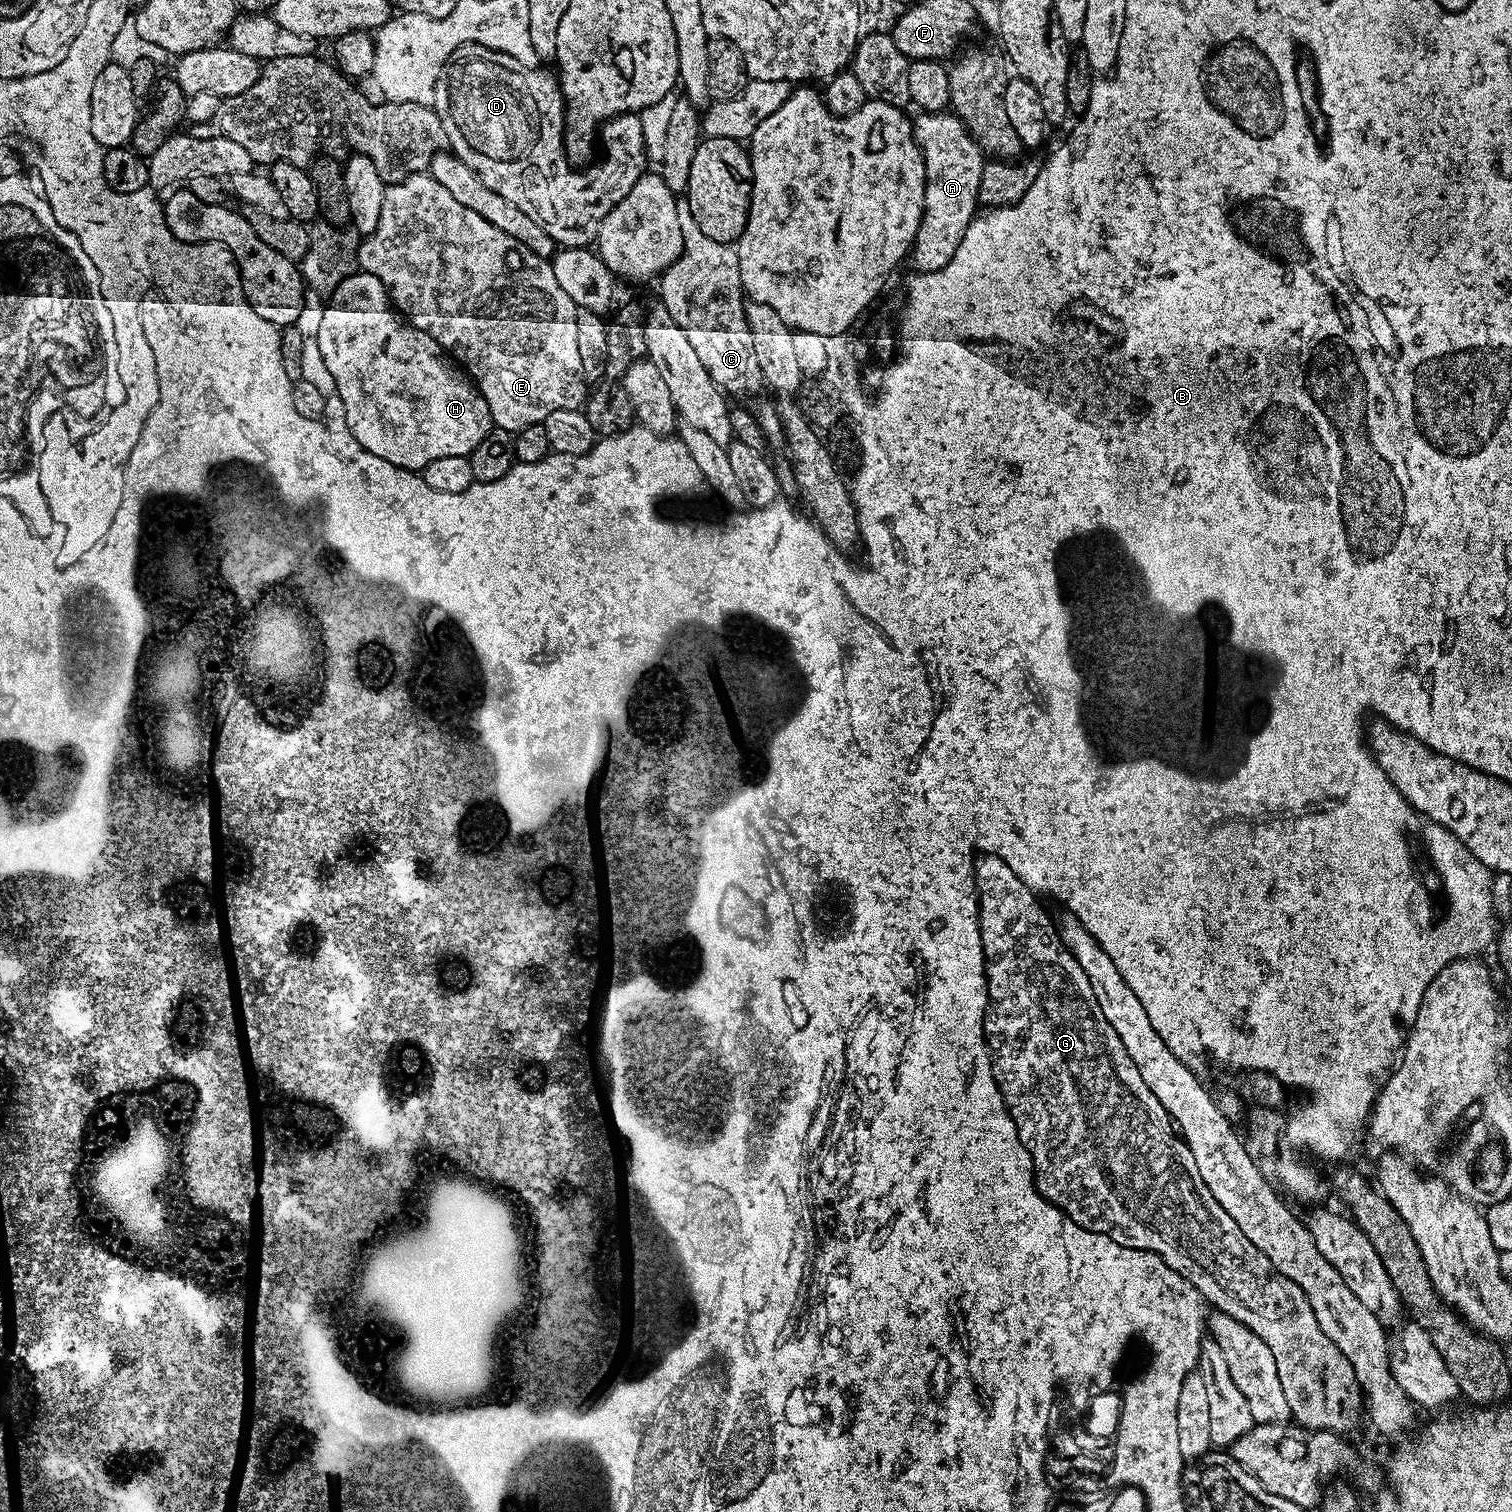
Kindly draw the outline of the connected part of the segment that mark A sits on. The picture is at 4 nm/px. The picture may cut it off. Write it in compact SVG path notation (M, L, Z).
M947 110L943 112L923 112L921 111L915 119L912 120L912 133L916 135L918 146L924 155L924 165L926 166L926 186L924 187L924 213L922 214L922 222L918 226L918 234L912 243L912 251L910 253L910 264L916 267L917 273L933 272L934 270L942 270L942 266L946 266L950 262L950 258L954 258L954 254L958 250L958 246L962 242L962 238L966 234L966 230L970 226L970 222L976 219L978 215L978 205L980 199L978 198L978 182L982 182L982 170L986 163L986 157L982 149L978 146L978 142L968 133L968 128L960 119L956 117L956 113Z

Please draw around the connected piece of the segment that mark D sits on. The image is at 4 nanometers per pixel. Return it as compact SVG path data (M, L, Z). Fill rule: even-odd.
M464 44L452 52L452 57L444 65L431 107L436 109L443 139L452 155L466 162L466 166L470 166L494 194L500 194L506 202L518 206L522 214L530 214L530 218L544 227L557 245L583 248L595 241L606 214L610 214L610 210L618 206L618 202L622 202L646 174L647 168L644 167L649 167L650 161L642 136L642 122L636 114L614 116L604 121L598 132L598 144L604 147L604 157L587 169L588 176L583 176L580 173L583 171L564 153L565 106L560 81L544 68L547 67L527 68L510 58L510 54L490 50L481 44Z

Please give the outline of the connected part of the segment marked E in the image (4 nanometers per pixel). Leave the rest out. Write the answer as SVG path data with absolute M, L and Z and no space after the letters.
M431 174L411 176L397 184L387 185L382 198L382 214L378 214L378 226L361 240L364 241L361 244L359 241L354 252L354 260L359 271L374 274L374 278L378 278L378 282L382 282L382 286L388 292L389 300L392 301L401 317L418 330L425 332L430 338L438 341L441 349L449 357L454 358L455 363L471 377L476 385L476 391L482 394L482 398L490 410L493 425L499 431L515 434L526 426L543 424L545 418L554 414L554 410L580 408L585 403L590 388L583 378L581 356L577 349L575 318L578 309L573 300L567 296L566 290L562 290L562 286L558 286L558 278L554 278L551 263L545 257L534 254L534 250L530 250L522 242L518 242L518 238L514 238L510 234L502 234L502 230L498 230L498 226L490 226L490 222L486 222L486 218L482 218L480 214L474 214L474 210L466 210L466 206L462 206L462 202L457 202L446 191L446 186L439 184Z

